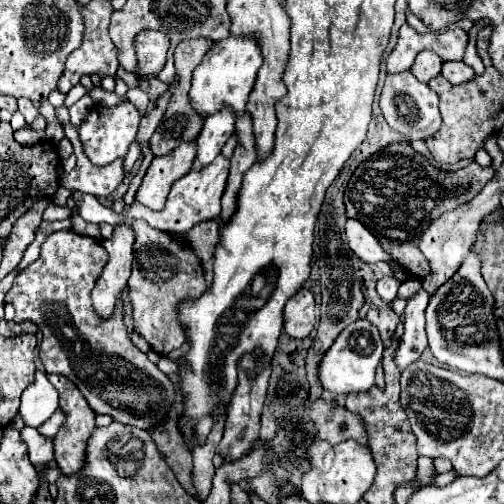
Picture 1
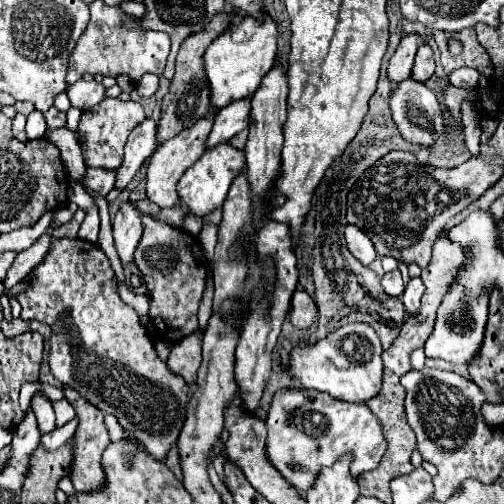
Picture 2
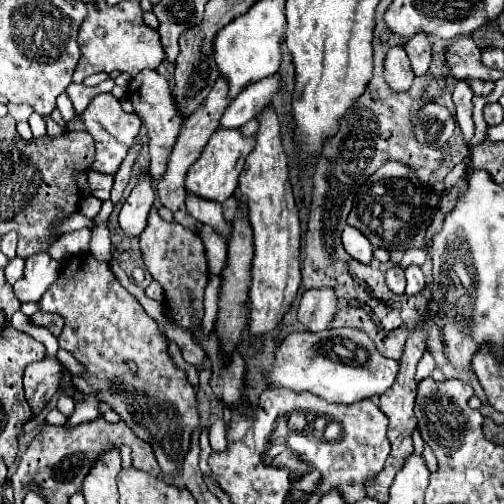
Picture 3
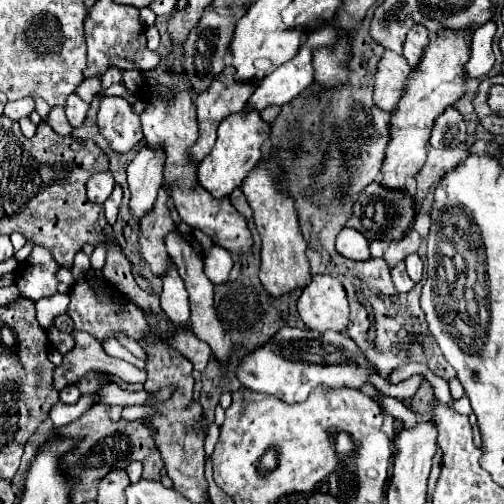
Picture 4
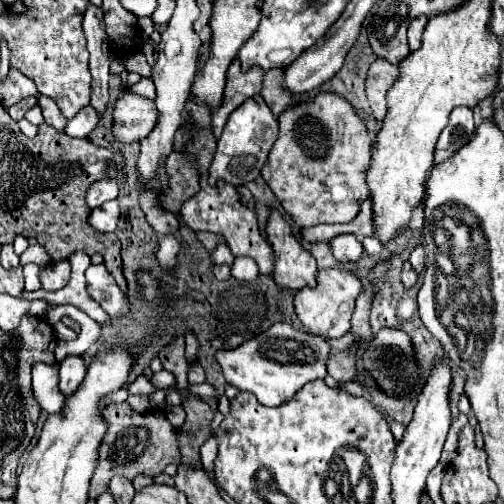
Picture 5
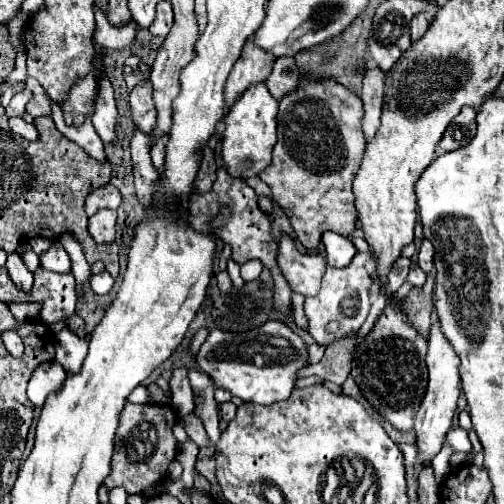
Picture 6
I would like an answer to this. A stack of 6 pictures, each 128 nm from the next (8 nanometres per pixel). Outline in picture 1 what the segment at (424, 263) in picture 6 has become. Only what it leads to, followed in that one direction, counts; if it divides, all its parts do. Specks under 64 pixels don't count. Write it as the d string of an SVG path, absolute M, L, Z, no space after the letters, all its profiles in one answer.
M418 290L414 296L408 298L406 310L404 310L404 334L402 334L402 342L400 348L396 350L396 364L400 368L406 368L408 364L416 362L422 352L426 350L426 320L424 320L424 312L428 306L430 296L426 294L426 290Z

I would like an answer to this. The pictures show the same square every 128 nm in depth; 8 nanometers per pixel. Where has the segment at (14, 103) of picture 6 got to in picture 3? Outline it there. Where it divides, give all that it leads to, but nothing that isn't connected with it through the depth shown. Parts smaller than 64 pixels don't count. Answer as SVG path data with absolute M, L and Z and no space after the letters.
M8 104L8 114L12 114L16 122L26 122L32 112L34 108L28 104Z

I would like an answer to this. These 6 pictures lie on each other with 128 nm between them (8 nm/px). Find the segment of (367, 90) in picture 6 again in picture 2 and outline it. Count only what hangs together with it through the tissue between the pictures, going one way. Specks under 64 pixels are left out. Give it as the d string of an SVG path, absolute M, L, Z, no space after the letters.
M404 36L394 52L394 56L388 62L388 78L394 84L400 84L402 80L406 80L410 76L412 70L412 62L414 62L414 54L418 44L422 44L424 38L422 36Z

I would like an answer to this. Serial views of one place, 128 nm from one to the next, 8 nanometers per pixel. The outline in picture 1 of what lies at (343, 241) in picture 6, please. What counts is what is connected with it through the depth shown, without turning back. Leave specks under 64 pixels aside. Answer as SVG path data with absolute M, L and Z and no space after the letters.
M348 220L346 222L346 236L348 236L348 246L350 250L366 264L374 264L380 260L390 262L392 258L382 250L380 242L376 240L376 236L372 236L372 232L360 224L358 220Z

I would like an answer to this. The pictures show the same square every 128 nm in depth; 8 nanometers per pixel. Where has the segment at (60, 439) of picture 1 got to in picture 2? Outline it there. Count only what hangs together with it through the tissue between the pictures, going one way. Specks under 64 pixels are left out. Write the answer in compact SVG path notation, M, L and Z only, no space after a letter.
M64 388L64 392L66 392L66 398L72 402L72 406L76 408L76 416L80 418L78 430L76 430L76 434L72 438L74 440L74 462L72 462L70 480L74 482L74 488L80 494L100 492L106 486L106 482L108 482L108 478L104 476L104 466L100 464L100 456L104 454L104 448L108 448L108 442L110 442L108 430L104 426L104 414L94 404L84 400L76 390Z

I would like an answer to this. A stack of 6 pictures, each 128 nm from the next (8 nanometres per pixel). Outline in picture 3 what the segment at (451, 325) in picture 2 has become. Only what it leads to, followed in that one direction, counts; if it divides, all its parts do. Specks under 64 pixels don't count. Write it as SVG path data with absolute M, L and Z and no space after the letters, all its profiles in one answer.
M424 352L424 356L422 356L422 358L420 358L420 362L418 362L418 372L416 372L416 380L420 382L420 380L428 378L432 370L434 370L434 358L432 358L432 354L430 354L430 352Z

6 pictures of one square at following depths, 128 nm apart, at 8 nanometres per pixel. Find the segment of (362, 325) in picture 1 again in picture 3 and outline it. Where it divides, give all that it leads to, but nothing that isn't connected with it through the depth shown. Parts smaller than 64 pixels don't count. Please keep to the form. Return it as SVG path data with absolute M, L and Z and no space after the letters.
M330 328L324 332L292 332L276 348L274 366L264 376L270 386L290 388L296 394L310 392L326 402L352 404L384 394L396 380L398 362L378 354L368 334L354 328Z

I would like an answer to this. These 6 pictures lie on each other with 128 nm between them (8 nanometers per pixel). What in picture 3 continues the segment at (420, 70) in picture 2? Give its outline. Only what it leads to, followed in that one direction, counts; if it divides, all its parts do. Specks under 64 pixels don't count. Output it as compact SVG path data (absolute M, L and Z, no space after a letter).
M416 32L412 38L408 38L404 44L404 50L412 62L412 70L416 76L422 76L426 74L428 66L430 66L430 42L428 42L428 36L424 32Z

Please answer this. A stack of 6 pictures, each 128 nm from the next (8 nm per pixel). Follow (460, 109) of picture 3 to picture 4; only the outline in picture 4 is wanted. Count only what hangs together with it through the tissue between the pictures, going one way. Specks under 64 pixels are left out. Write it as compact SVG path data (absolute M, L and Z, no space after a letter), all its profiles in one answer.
M490 18L484 22L484 26L478 26L472 34L472 56L470 62L466 64L468 76L476 78L482 74L488 74L493 68L495 56L492 50L492 38L496 34L496 20Z

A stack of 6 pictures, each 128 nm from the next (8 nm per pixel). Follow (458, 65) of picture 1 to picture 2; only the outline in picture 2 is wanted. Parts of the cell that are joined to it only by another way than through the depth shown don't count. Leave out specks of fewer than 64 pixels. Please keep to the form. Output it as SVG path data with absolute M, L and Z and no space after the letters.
M458 68L452 74L448 74L448 80L456 88L476 88L480 74L474 68Z

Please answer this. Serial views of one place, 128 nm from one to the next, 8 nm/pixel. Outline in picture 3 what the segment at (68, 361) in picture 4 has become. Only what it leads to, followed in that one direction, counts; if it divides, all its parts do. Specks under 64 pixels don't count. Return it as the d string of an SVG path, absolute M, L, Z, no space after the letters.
M44 358L42 362L34 362L26 368L24 390L34 416L38 416L40 410L58 392L62 378L64 378L64 364L58 358Z

